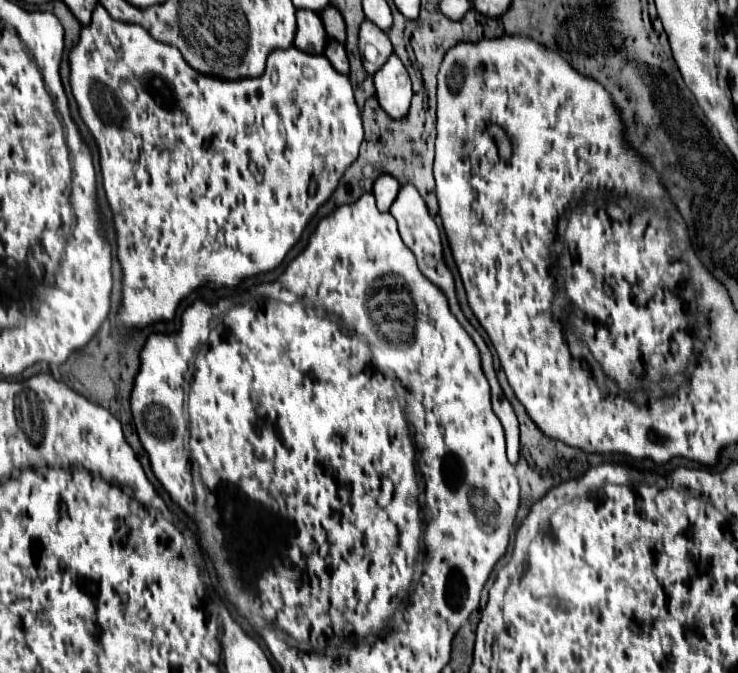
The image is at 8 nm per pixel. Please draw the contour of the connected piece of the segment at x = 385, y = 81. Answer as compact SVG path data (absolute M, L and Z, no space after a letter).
M392 54L388 62L374 74L376 98L390 118L404 118L412 100L412 82L402 60Z

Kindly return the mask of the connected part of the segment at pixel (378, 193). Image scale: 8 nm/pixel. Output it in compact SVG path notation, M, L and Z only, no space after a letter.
M380 174L378 180L374 182L374 196L376 196L376 204L380 212L388 212L392 202L396 200L400 182L392 176L392 174Z

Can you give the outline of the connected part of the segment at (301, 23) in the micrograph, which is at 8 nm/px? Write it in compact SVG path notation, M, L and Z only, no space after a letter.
M298 10L298 30L294 38L294 46L308 54L324 54L324 48L328 44L326 30L322 26L322 20L312 10Z

